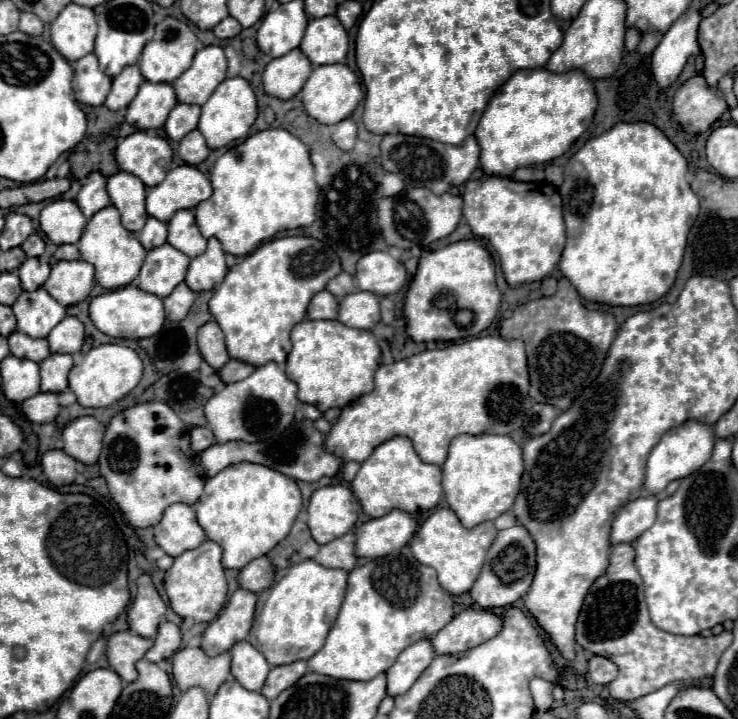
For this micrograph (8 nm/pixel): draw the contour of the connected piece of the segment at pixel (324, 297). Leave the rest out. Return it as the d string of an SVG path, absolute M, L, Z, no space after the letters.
M321 290L309 304L309 310L307 310L307 318L309 320L333 320L337 318L337 308L339 308L339 300L327 292L327 290Z

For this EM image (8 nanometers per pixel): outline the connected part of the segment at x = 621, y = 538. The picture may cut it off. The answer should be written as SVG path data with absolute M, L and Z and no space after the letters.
M639 496L625 504L613 522L611 530L611 544L621 544L621 542L633 542L641 532L653 526L657 518L657 502L659 496Z

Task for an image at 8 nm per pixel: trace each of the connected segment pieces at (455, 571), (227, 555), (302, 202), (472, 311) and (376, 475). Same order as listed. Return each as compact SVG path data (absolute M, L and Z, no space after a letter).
M437 508L419 526L419 530L411 538L409 546L411 546L413 556L421 564L437 570L439 584L447 592L463 594L463 592L469 592L473 582L477 580L485 554L487 554L491 542L495 540L495 536L497 536L497 528L493 526L493 522L483 522L475 528L465 528L451 508Z
M241 462L241 464L221 470L217 476L209 478L205 482L203 496L197 500L197 504L193 508L197 512L197 520L199 520L201 528L207 532L207 538L217 542L223 548L223 566L241 570L251 560L265 556L271 548L275 548L277 542L281 542L289 534L297 514L301 512L301 506L303 506L301 492L293 478L281 476L281 472L261 466L261 464Z
M269 128L249 136L243 144L227 150L217 158L211 168L213 196L195 208L195 218L205 238L219 238L223 250L233 256L251 254L263 240L273 238L281 230L311 226L315 220L315 204L319 198L319 186L315 182L313 164L309 160L309 148L293 134L281 128Z
M479 238L461 240L439 250L432 250L431 246L426 246L422 250L417 274L413 276L411 286L405 294L407 334L415 342L437 342L437 340L453 342L471 338L489 328L489 324L499 312L499 306L501 306L501 292L495 284L495 264L489 250Z
M395 436L383 444L379 444L373 454L361 464L355 480L351 482L351 490L359 498L363 512L369 518L379 518L389 514L391 510L399 508L413 516L421 516L427 510L435 508L441 500L443 486L441 486L441 466L423 462L411 440L407 436Z

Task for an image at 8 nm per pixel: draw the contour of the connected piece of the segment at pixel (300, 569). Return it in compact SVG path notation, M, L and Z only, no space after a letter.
M303 560L289 566L265 594L263 608L255 614L247 642L251 642L271 666L309 660L321 650L331 626L335 624L345 596L347 576L345 570L325 568L315 560Z

